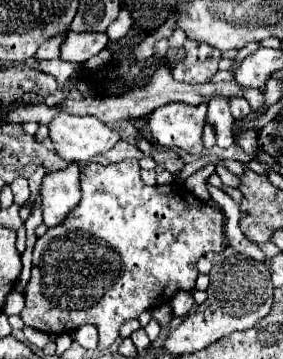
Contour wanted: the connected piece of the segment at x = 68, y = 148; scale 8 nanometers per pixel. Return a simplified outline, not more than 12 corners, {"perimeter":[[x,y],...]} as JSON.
{"perimeter":[[58,114],[56,154],[88,162],[120,140],[94,116]]}

